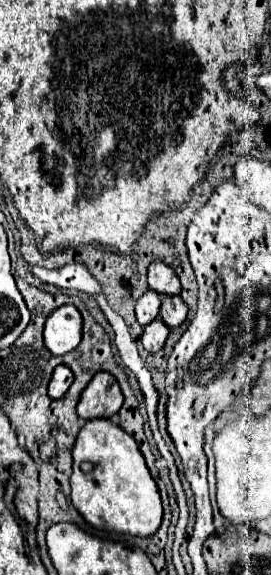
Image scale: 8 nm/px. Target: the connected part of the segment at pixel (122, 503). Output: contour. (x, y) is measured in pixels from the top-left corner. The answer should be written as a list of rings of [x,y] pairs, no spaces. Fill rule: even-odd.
[[[86,421],[78,433],[72,455],[74,471],[70,475],[70,497],[78,513],[90,525],[138,537],[150,537],[156,533],[162,521],[162,501],[158,487],[146,469],[144,455],[132,435],[122,431],[112,421]],[[82,461],[92,463],[90,473],[82,473]]]

